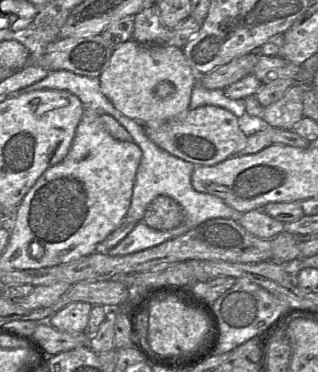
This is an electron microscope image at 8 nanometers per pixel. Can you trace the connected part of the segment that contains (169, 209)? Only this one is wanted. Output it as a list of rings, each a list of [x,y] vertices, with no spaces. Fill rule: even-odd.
[[[166,195],[157,196],[145,211],[143,222],[157,230],[167,231],[180,226],[185,220],[183,207]]]

